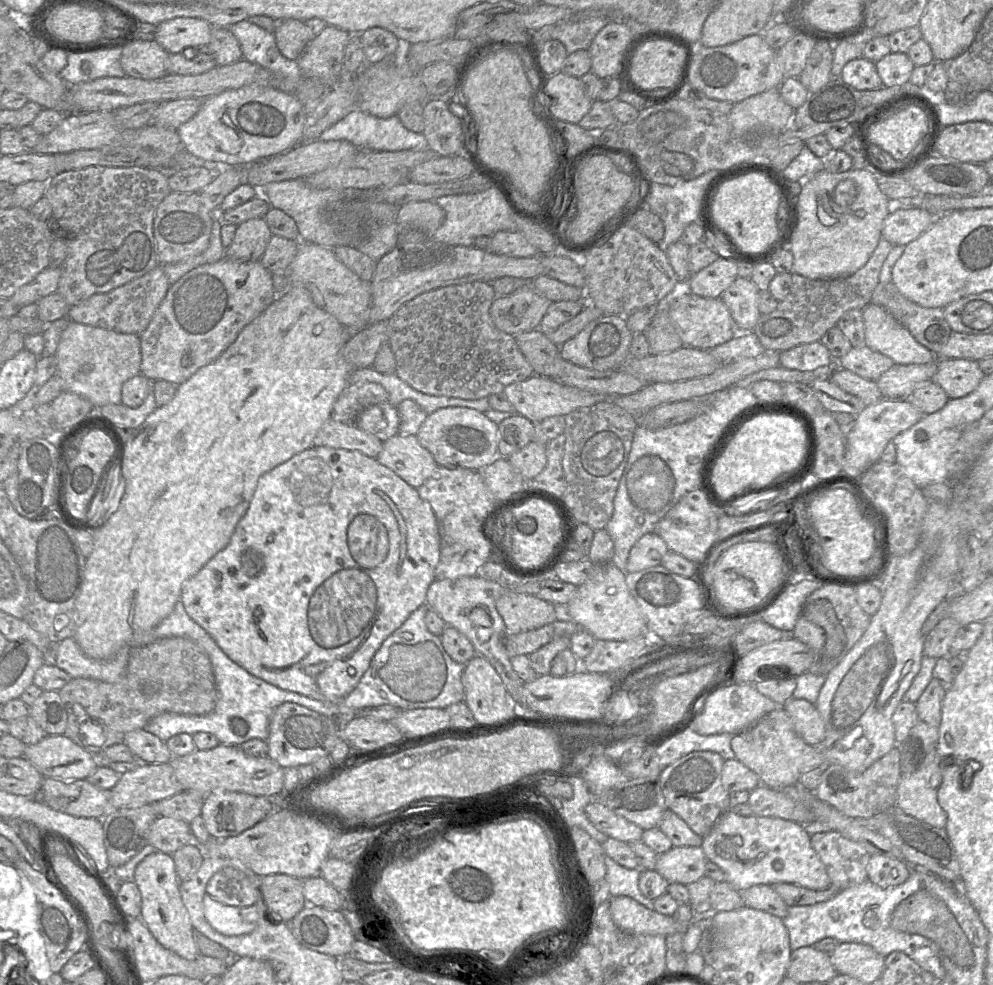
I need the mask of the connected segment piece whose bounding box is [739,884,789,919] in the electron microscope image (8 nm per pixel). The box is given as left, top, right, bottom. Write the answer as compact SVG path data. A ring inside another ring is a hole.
M754 885L739 891L744 905L777 916L787 916L788 906L771 885Z

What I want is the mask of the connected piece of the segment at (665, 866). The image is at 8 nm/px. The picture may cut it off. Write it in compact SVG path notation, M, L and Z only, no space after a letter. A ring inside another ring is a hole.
M675 847L659 854L655 870L669 883L690 884L705 876L707 857L702 847Z

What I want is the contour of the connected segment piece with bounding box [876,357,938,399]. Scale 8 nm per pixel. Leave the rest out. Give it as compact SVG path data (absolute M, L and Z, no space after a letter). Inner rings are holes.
M937 357L925 364L894 364L876 380L883 399L909 399L919 384L932 380L937 365Z

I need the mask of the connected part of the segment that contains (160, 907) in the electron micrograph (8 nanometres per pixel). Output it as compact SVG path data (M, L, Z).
M160 851L145 857L136 867L134 883L141 894L140 919L155 939L166 949L187 960L194 960L199 951L193 938L193 926L182 902L179 879L172 855Z

